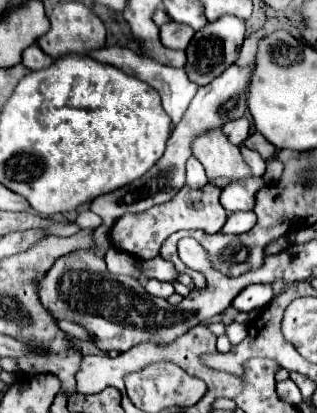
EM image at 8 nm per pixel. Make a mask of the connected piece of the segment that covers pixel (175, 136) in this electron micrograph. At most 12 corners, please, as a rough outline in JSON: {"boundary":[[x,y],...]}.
{"boundary":[[255,61],[199,87],[167,151],[141,179],[99,195],[111,227],[167,203],[185,185],[191,139],[247,109]]}

